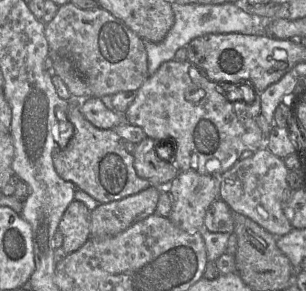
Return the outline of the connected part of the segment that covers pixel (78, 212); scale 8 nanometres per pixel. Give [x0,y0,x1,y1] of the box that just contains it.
[58,200,91,254]

